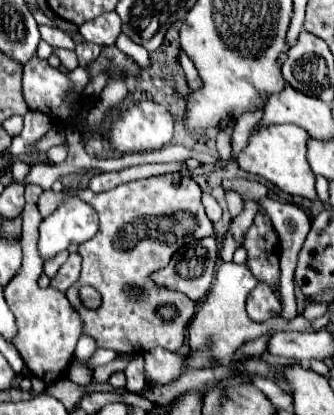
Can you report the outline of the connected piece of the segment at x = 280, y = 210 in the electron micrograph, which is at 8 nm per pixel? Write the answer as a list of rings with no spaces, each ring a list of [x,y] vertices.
[[[268,196],[258,198],[256,202],[270,216],[276,232],[280,234],[280,242],[282,242],[282,252],[280,252],[280,302],[282,302],[282,314],[280,314],[280,318],[284,318],[286,322],[290,322],[298,314],[296,312],[296,296],[294,296],[294,268],[296,268],[298,252],[300,252],[300,248],[304,244],[304,238],[306,238],[308,230],[310,230],[310,218],[298,206],[286,204],[286,202],[278,202],[278,200],[272,200]]]

